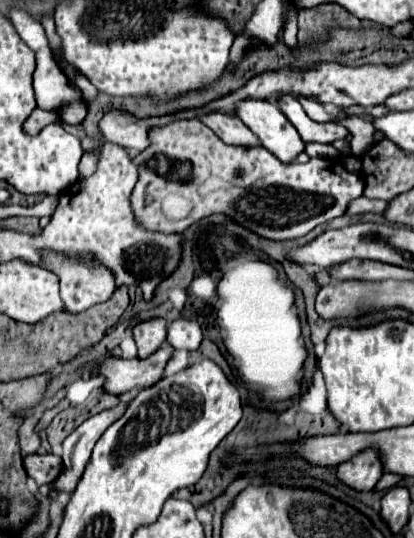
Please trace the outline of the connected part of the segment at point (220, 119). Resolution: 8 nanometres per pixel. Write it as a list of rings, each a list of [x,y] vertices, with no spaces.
[[[209,112],[205,114],[205,124],[223,138],[225,144],[237,144],[237,146],[257,146],[259,138],[247,130],[247,126],[235,116],[227,112]]]

